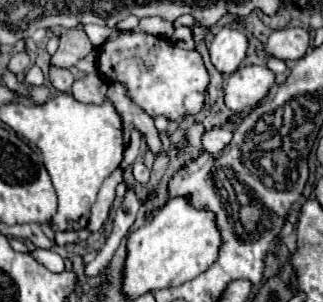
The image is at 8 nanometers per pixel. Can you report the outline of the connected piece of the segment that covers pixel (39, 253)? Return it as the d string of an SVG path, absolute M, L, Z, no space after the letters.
M34 248L32 252L28 252L34 260L38 260L40 264L44 264L48 270L52 272L62 272L64 270L64 260L60 254L56 252L50 252L50 250L44 250L44 248Z

